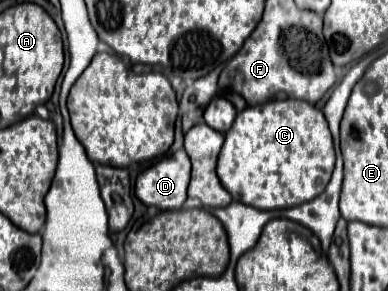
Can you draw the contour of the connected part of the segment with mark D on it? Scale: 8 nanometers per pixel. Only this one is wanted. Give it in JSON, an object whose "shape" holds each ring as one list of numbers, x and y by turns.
{"shape":[[181,149,167,155,139,173,135,181,135,195,141,203,157,209,179,209,187,199,191,161]]}

